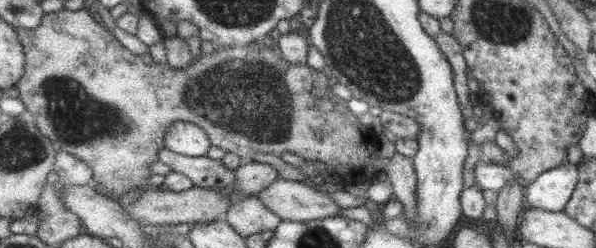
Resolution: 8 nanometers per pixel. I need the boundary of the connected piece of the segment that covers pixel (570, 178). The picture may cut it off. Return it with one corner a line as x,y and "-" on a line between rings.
562,162
558,166
539,173
524,186
525,206
550,212
563,212
563,208
576,187
576,164

